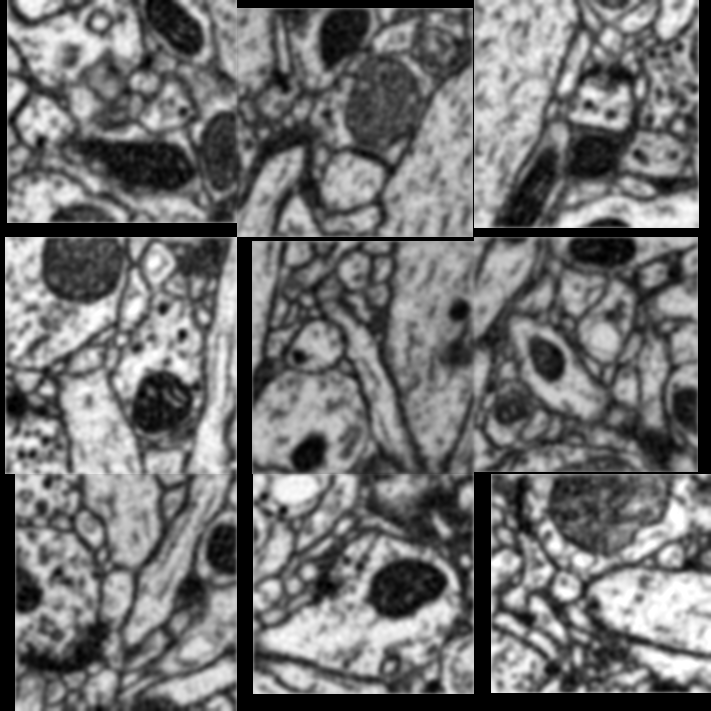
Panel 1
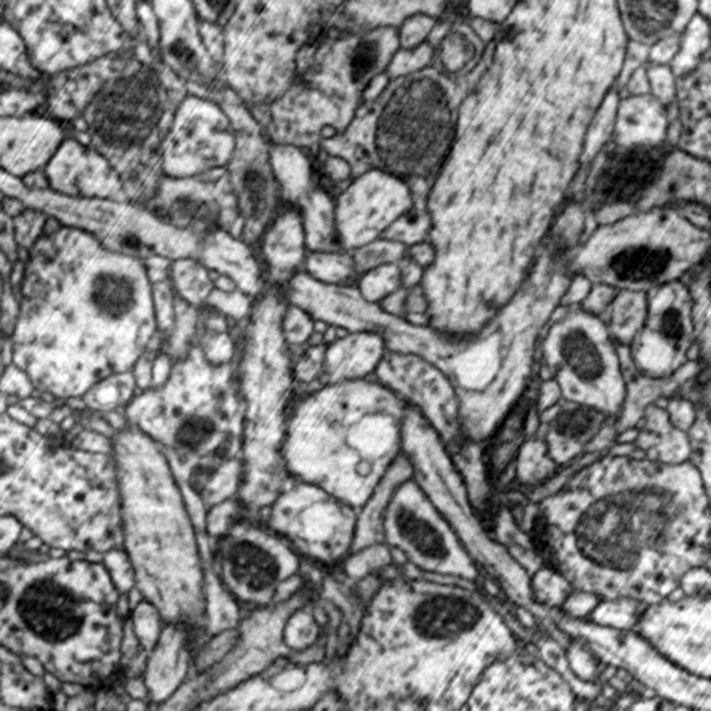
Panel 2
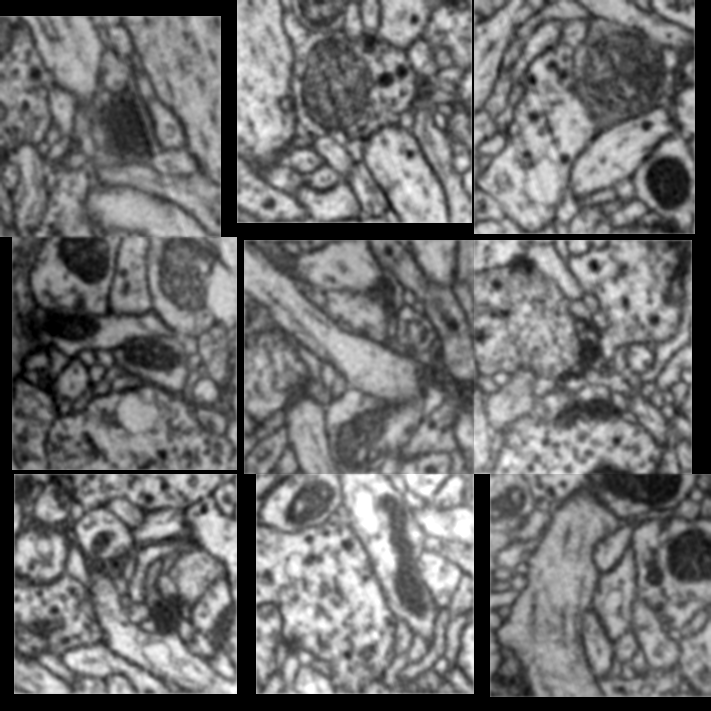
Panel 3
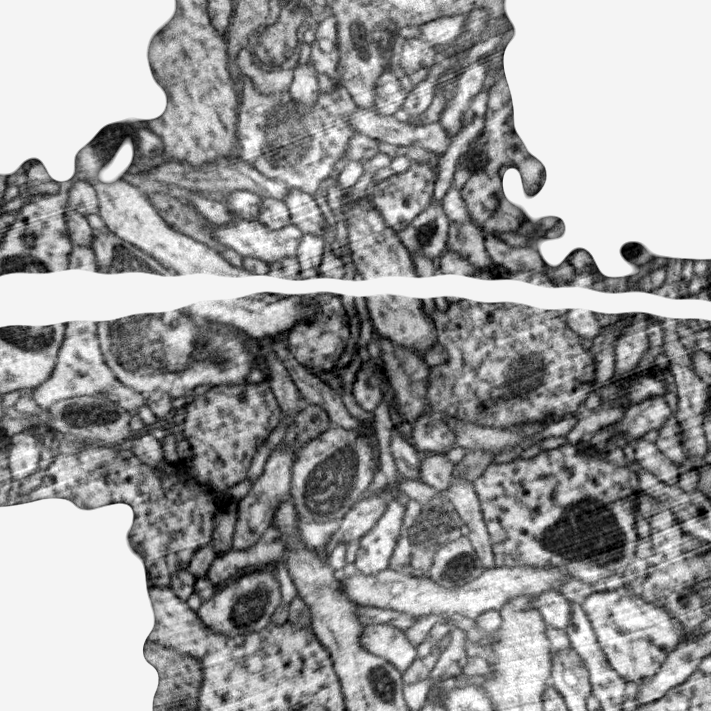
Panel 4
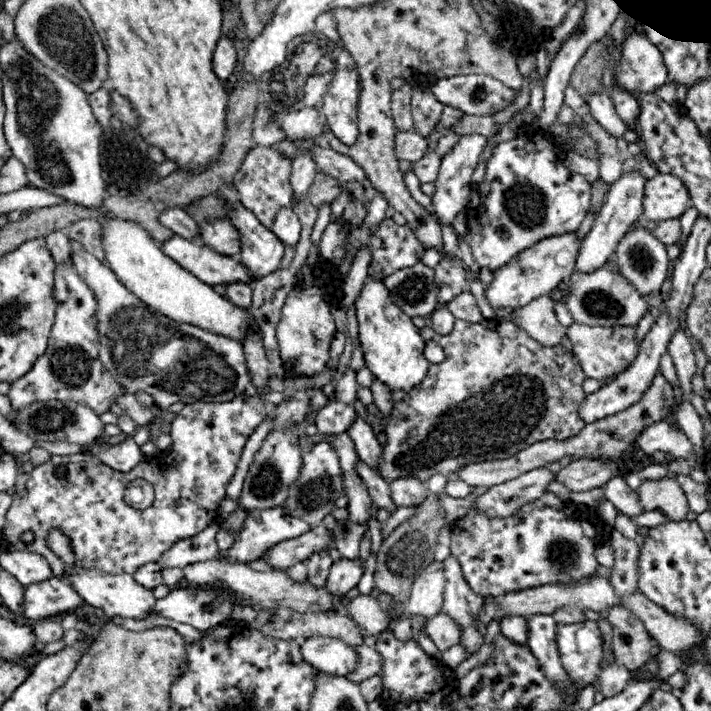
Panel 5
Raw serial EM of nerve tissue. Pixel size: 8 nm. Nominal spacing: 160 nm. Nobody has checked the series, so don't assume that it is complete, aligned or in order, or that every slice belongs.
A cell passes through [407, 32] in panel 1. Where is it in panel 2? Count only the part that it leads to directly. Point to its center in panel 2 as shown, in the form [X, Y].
[405, 61]

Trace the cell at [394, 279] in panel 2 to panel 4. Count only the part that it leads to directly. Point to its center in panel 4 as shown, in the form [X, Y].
[249, 239]

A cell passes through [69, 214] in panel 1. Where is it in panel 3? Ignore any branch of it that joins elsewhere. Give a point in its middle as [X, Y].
[636, 277]

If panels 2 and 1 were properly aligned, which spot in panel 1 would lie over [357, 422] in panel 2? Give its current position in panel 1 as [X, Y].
[333, 404]

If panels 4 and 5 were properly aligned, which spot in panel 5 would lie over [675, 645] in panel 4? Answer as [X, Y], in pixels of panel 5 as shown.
[640, 671]

